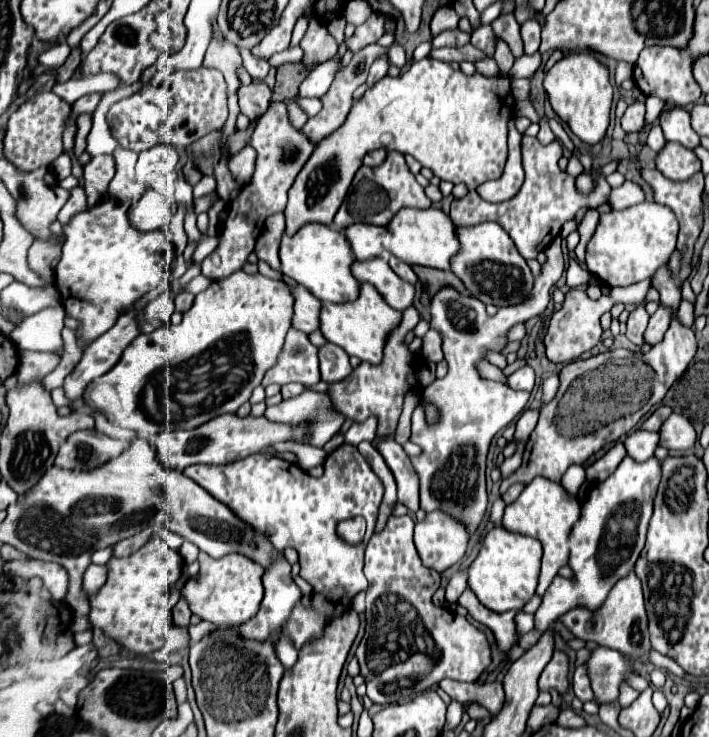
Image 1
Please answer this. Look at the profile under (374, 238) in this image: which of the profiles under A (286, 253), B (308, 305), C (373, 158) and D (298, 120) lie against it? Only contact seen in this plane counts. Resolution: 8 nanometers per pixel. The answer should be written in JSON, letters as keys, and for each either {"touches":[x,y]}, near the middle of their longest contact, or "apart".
{"A":{"touches":[350,246]},"B":"apart","C":"apart","D":"apart"}

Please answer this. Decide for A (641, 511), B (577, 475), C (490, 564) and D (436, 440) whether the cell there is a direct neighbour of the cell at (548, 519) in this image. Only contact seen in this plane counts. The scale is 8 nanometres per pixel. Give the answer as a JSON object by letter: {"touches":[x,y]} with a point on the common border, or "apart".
{"A":{"touches":[570,532]},"B":{"touches":[566,489]},"C":{"touches":[536,539]},"D":"apart"}

